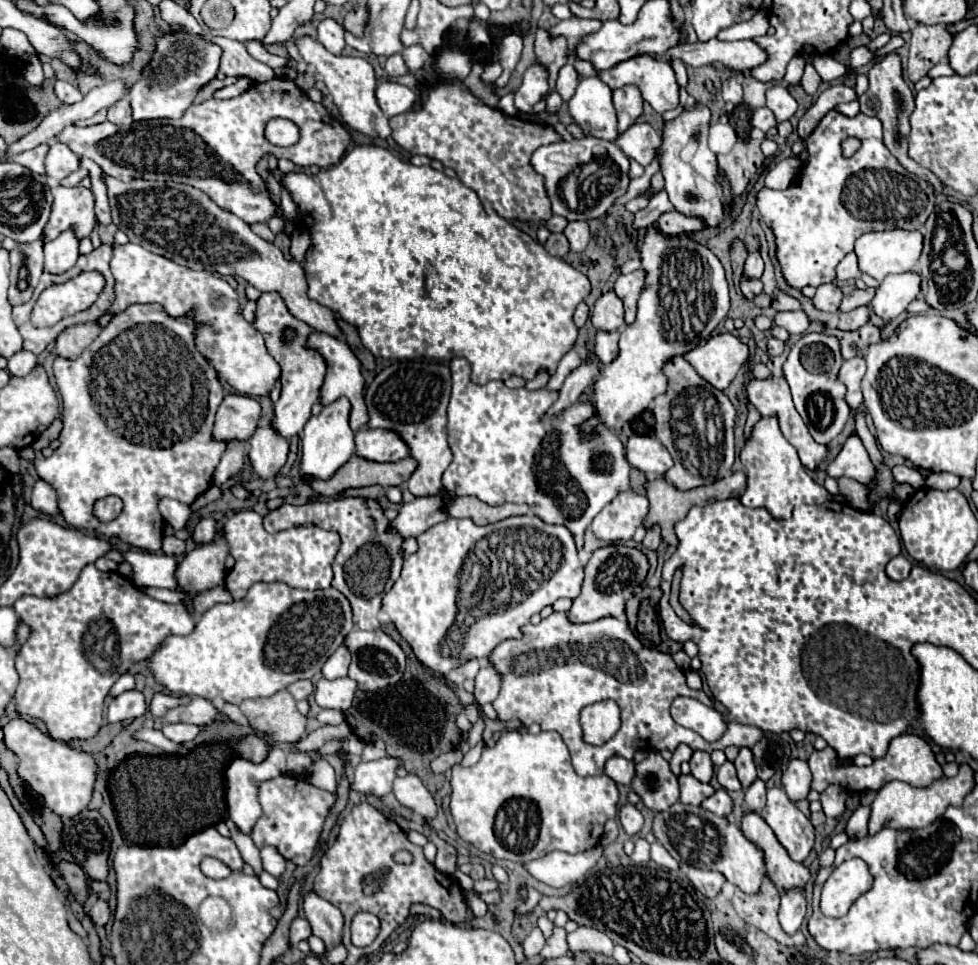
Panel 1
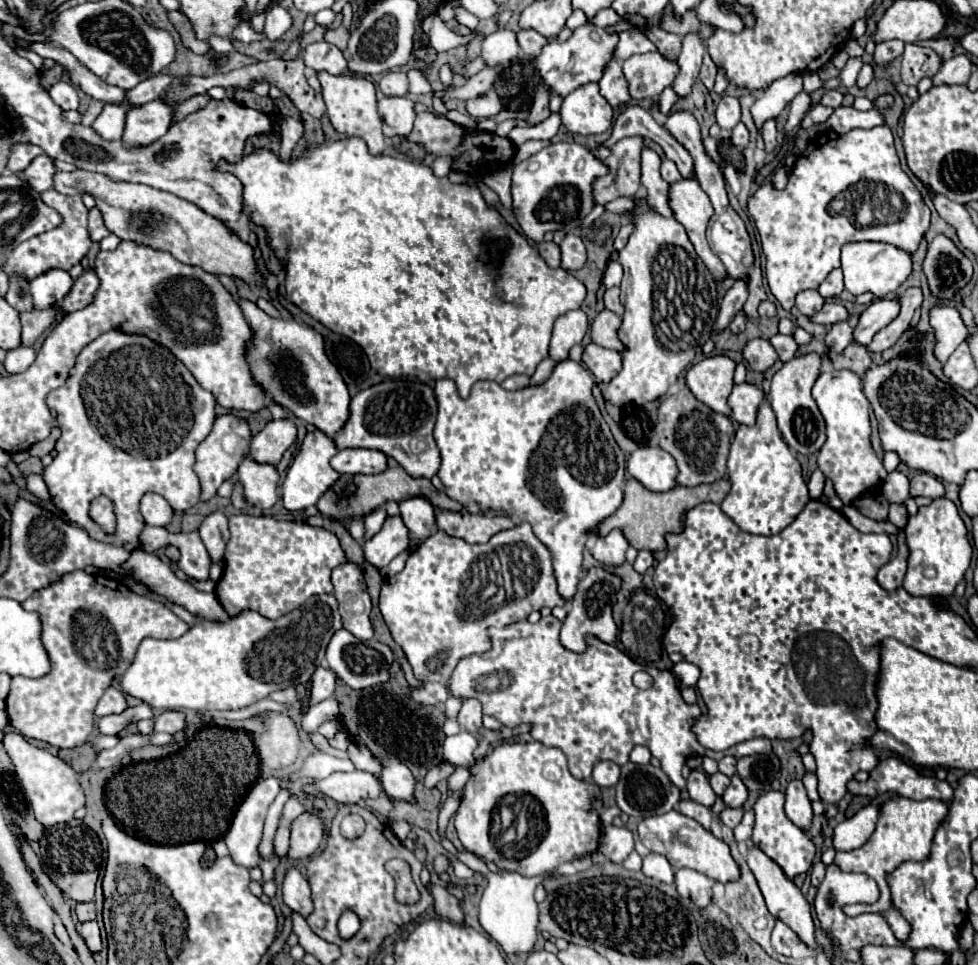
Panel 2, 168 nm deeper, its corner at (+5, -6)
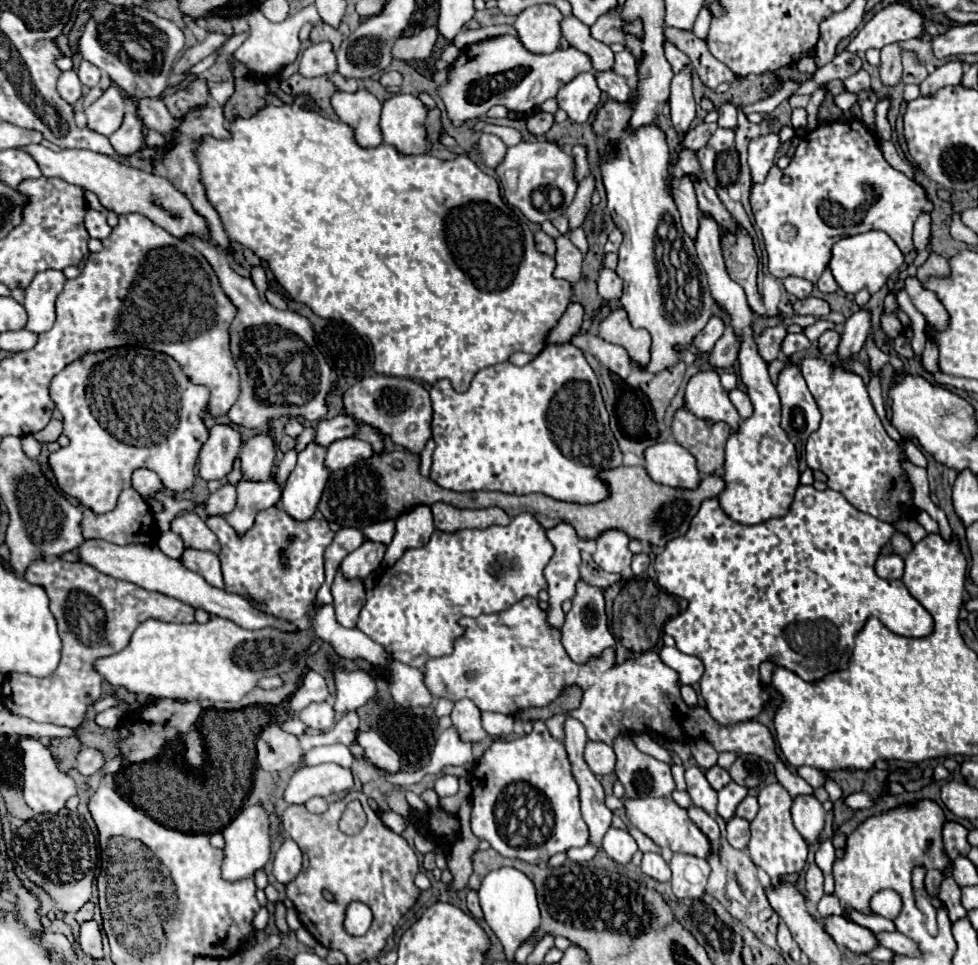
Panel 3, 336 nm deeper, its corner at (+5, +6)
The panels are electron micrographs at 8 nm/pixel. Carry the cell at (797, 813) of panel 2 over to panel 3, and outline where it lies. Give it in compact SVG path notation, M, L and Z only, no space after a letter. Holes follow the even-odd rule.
M796 797L792 803L792 819L798 833L804 837L808 845L818 843L820 833L824 829L826 811L816 797Z

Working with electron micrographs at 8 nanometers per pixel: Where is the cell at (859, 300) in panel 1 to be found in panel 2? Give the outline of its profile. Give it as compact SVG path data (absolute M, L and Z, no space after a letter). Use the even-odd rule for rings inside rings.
M828 301L824 303L824 307L812 317L814 323L822 323L822 325L832 325L832 323L838 323L838 321L846 321L848 319L848 309L840 303L834 303L834 301Z

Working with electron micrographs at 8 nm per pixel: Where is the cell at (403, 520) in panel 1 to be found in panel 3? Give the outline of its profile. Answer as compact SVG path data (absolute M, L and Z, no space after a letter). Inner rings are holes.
M364 541L356 551L348 553L340 563L342 575L346 579L366 579L372 571L376 571L386 553L386 545Z

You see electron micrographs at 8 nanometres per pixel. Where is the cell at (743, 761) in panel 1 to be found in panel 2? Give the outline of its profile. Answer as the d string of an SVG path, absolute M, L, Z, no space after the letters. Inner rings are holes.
M734 775L730 787L728 787L726 793L722 795L724 803L726 803L728 807L742 807L744 801L746 801L746 797L748 797L748 789L746 789L744 781L740 781L740 777Z

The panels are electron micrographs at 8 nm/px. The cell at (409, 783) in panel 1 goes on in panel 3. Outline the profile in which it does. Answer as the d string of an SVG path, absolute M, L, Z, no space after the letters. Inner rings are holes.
M358 731L356 733L356 743L364 749L364 757L374 763L378 769L386 773L396 773L400 771L400 757L398 753L386 745L378 733L374 731Z

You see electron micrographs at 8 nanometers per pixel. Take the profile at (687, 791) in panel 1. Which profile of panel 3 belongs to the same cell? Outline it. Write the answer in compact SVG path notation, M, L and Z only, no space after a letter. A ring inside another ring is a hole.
M690 807L690 809L688 809L688 815L690 815L690 819L694 821L694 825L708 837L708 841L710 841L710 845L712 845L710 857L718 855L718 849L720 849L720 831L718 831L718 823L716 823L708 813L704 813L704 811L698 809L698 807Z

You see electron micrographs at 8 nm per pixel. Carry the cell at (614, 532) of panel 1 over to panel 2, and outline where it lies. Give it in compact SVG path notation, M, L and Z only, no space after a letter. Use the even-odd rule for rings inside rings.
M620 529L610 531L604 537L598 537L596 545L592 547L592 555L604 565L604 567L614 567L624 561L624 553L628 549L628 541Z

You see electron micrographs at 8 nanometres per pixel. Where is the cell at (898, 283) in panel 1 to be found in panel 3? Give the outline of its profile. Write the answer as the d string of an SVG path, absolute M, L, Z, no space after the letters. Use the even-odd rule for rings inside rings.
M860 309L858 313L854 313L846 321L846 325L842 329L842 341L840 341L838 351L836 351L840 365L858 355L858 351L862 349L868 333L870 333L870 313Z

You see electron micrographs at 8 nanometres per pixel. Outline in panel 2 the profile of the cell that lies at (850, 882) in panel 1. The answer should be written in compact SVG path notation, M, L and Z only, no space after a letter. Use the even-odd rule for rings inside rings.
M892 797L886 803L880 805L880 817L876 823L876 831L872 833L872 837L858 849L852 851L840 851L836 853L836 865L842 871L856 871L856 873L866 873L868 877L872 877L878 883L880 889L880 899L872 905L868 903L856 903L856 905L844 905L842 911L848 917L856 917L860 913L884 913L884 917L888 919L888 923L892 925L892 931L898 939L906 939L910 933L910 925L908 921L892 907L890 901L890 887L886 883L886 875L890 871L894 871L902 861L922 861L928 857L930 853L930 845L932 845L932 837L934 831L938 829L938 825L944 821L948 813L948 803L946 801L936 801L936 799L926 799L926 801L914 801L908 797Z

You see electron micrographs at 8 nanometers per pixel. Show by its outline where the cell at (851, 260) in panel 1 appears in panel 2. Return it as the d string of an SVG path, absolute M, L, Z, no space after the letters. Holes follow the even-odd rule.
M834 269L832 273L828 273L828 277L822 281L822 285L818 287L820 295L824 299L830 299L830 297L838 297L842 291L844 291L844 275L840 273L840 269Z

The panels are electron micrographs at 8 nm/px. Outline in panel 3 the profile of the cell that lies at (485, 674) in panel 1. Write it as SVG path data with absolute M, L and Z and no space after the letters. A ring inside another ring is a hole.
M468 699L458 701L450 713L450 719L452 719L454 729L460 735L460 741L474 745L486 737L480 723L480 711L476 709L474 701L468 701Z

